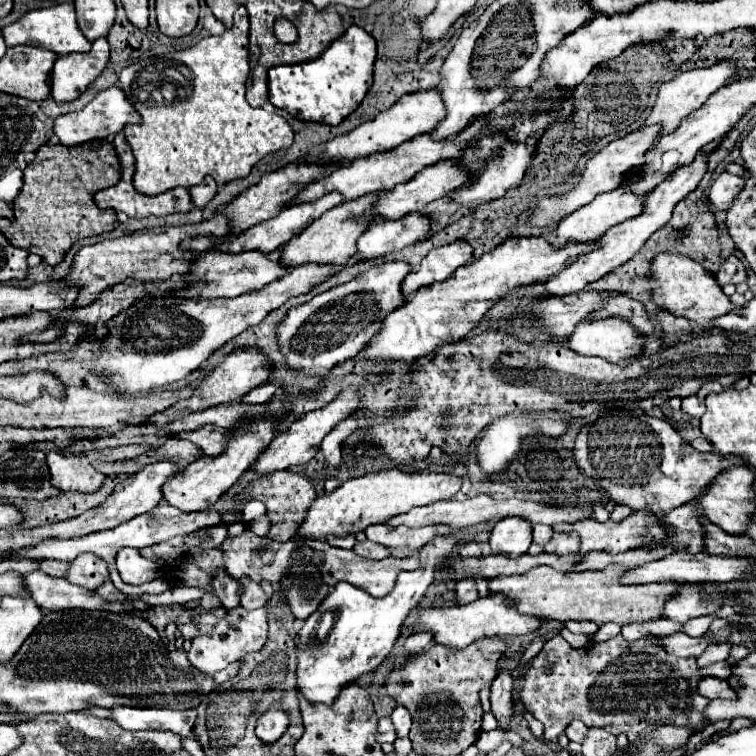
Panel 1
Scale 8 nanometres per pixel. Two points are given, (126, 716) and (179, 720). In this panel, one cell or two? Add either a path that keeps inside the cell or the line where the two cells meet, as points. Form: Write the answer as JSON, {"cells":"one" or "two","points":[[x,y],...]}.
{"cells":"one","points":[[152,718]]}

